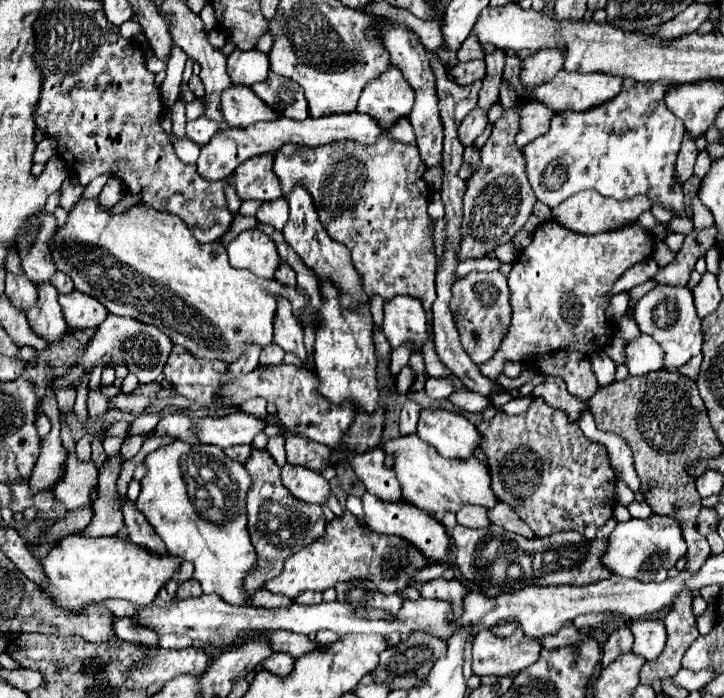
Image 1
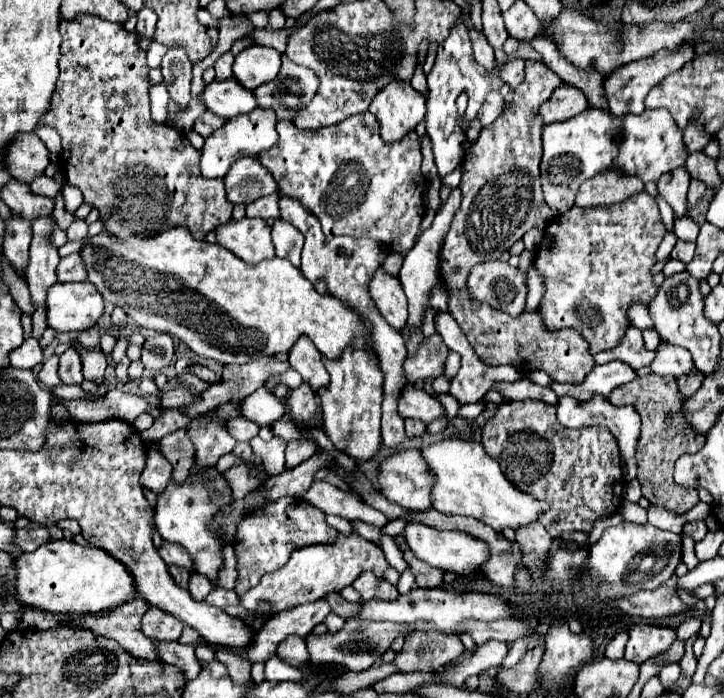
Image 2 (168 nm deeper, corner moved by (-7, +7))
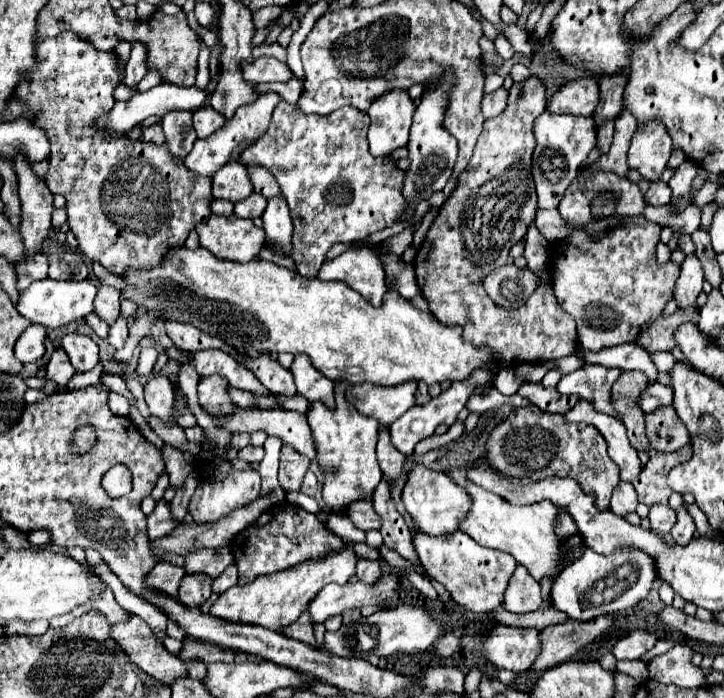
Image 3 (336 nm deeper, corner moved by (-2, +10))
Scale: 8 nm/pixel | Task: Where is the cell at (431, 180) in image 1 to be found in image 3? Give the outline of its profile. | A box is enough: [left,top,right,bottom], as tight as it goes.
[481,88,507,118]

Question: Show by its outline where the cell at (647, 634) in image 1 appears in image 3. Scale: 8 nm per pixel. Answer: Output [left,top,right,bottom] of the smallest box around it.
[613,630,659,660]

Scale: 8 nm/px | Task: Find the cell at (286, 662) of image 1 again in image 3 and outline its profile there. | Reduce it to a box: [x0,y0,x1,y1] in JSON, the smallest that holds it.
[281,612,315,646]

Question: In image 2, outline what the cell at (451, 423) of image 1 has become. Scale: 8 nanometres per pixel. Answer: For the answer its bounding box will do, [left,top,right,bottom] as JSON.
[398,385,444,423]

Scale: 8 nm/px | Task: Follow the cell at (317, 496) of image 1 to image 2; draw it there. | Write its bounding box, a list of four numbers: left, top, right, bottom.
[304,483,388,529]

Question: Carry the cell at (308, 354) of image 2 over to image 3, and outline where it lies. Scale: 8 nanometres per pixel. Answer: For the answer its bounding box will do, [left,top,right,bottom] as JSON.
[289,356,335,408]

